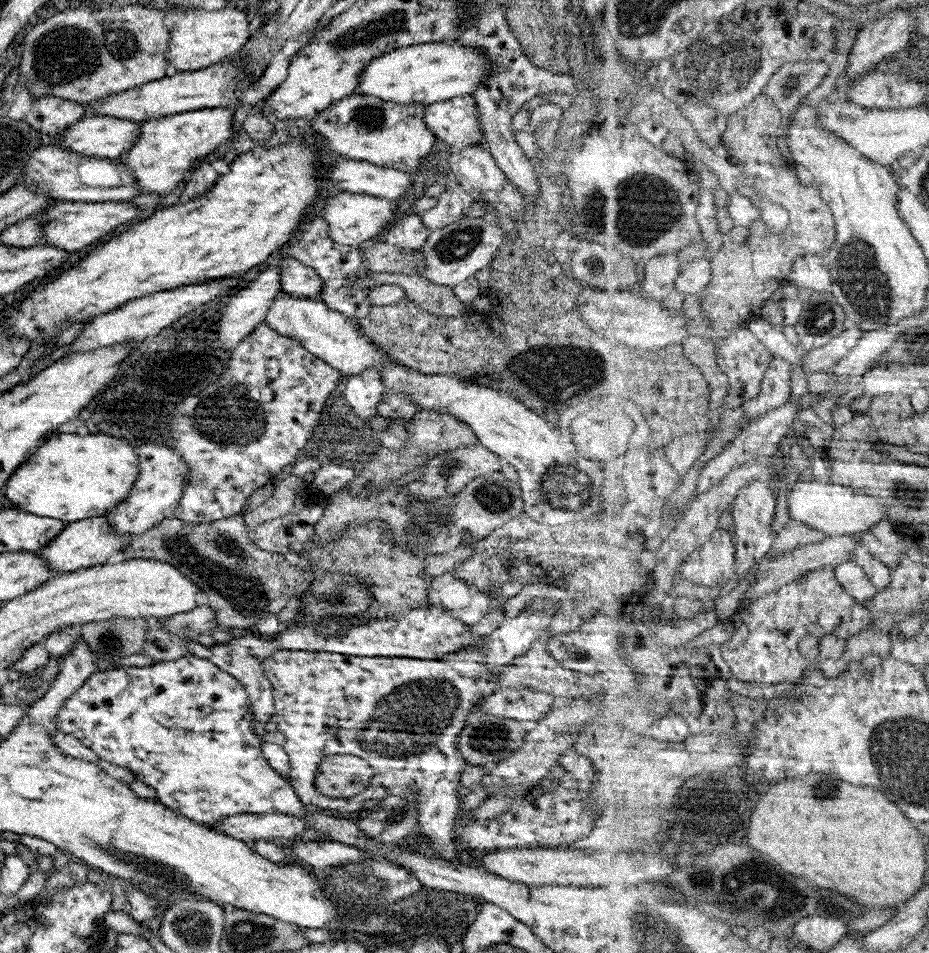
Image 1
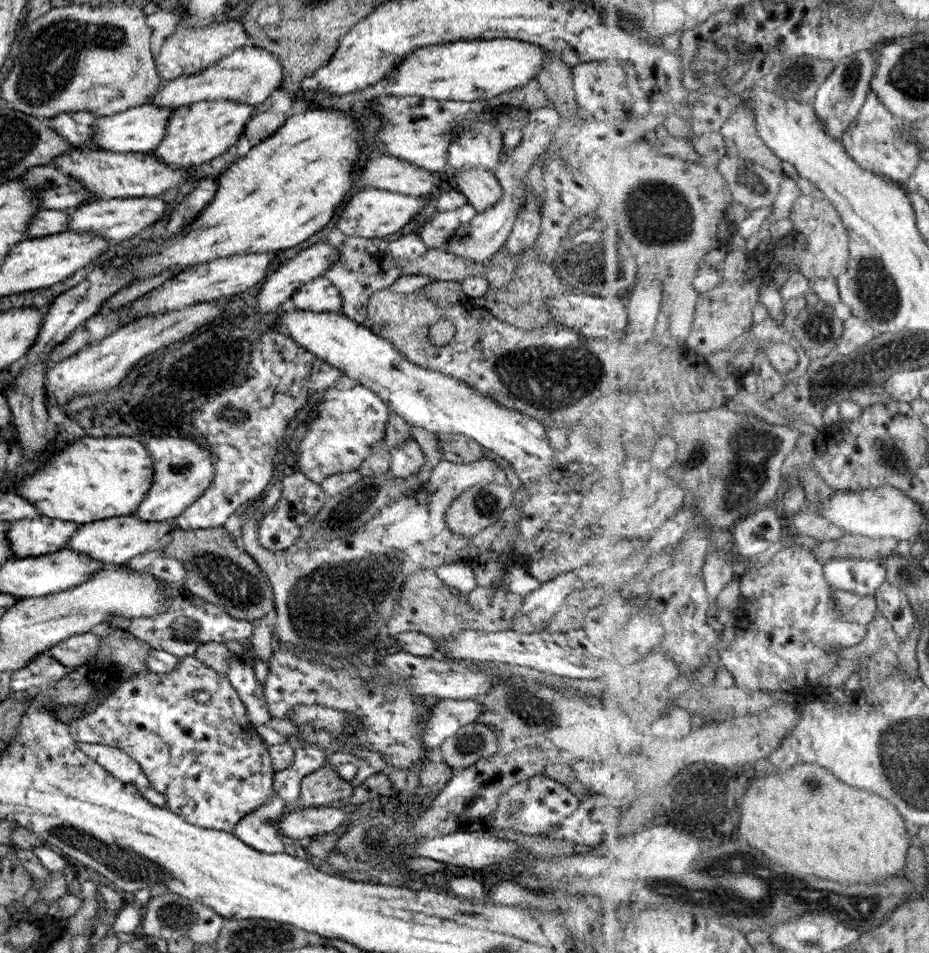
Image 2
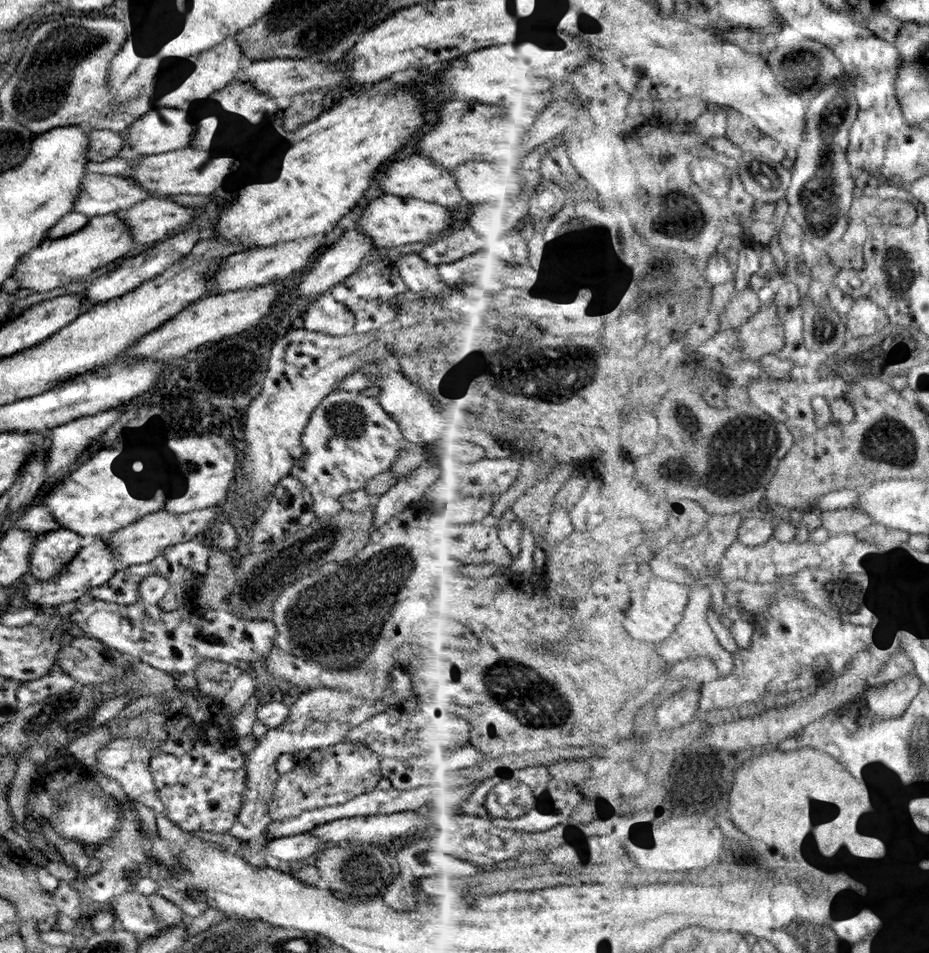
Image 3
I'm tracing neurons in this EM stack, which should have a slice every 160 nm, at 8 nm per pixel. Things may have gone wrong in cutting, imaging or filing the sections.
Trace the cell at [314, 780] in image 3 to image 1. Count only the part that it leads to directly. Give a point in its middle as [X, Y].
[342, 777]

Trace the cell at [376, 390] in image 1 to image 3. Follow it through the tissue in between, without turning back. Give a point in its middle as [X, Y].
[348, 438]

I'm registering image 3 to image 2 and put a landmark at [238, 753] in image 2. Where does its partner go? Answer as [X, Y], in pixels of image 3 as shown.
[237, 761]

